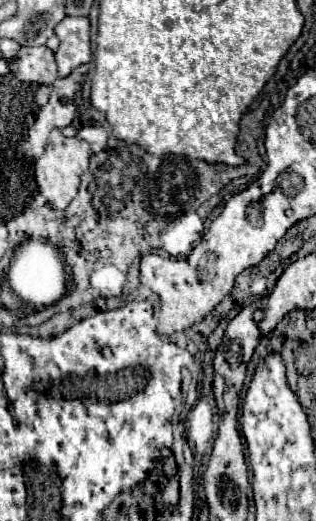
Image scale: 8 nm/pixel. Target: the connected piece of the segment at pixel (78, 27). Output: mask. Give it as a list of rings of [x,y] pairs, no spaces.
[[[65,17],[57,27],[55,35],[61,45],[57,51],[57,59],[67,57],[67,63],[59,63],[59,77],[69,75],[73,67],[91,61],[91,45],[89,45],[89,19],[87,17]]]

